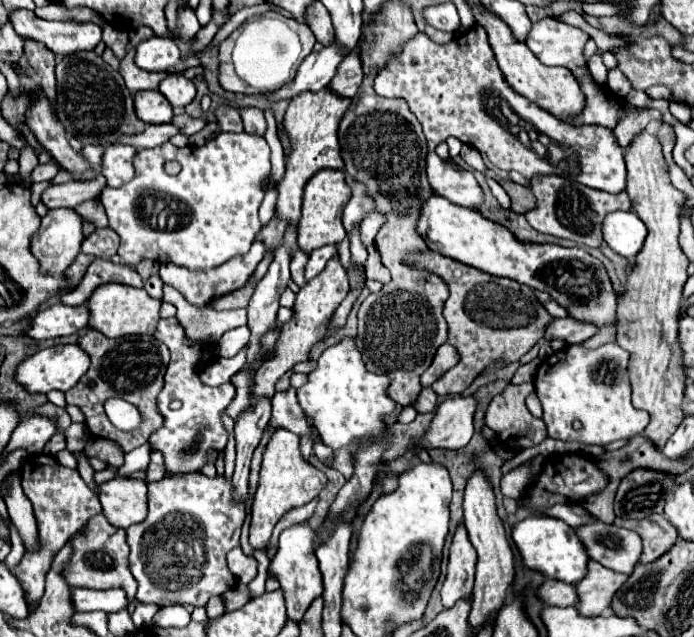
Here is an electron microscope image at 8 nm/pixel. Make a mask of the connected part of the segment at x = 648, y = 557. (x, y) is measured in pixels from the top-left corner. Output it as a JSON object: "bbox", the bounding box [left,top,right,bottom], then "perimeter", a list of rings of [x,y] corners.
{"bbox":[615,515,677,563],"perimeter":[[[653,515],[641,521],[635,519],[615,519],[615,525],[635,531],[643,541],[643,553],[641,563],[653,563],[661,555],[665,555],[677,541],[677,531],[669,521],[665,521],[663,515]]]}

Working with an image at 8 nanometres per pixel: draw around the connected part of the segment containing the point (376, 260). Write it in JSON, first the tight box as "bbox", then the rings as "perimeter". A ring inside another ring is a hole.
{"bbox":[367,245,391,283],"perimeter":[[[369,245],[369,259],[367,259],[367,279],[377,279],[381,283],[389,283],[391,281],[391,273],[383,267],[379,251],[375,245]]]}

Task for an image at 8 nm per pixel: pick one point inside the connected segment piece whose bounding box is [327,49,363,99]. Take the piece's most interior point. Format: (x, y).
(347, 79)

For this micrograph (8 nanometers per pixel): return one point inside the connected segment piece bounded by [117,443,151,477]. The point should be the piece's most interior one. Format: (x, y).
(137, 460)

